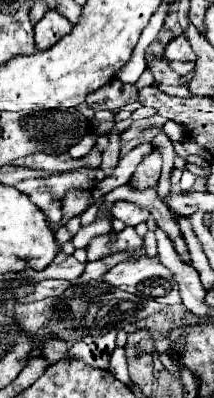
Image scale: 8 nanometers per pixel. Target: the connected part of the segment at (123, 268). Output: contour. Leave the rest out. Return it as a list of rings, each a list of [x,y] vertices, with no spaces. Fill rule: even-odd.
[[[141,256],[139,260],[125,260],[113,266],[105,274],[105,282],[109,286],[139,294],[139,284],[143,284],[143,280],[151,280],[151,276],[173,278],[173,272],[161,264],[159,256]]]

